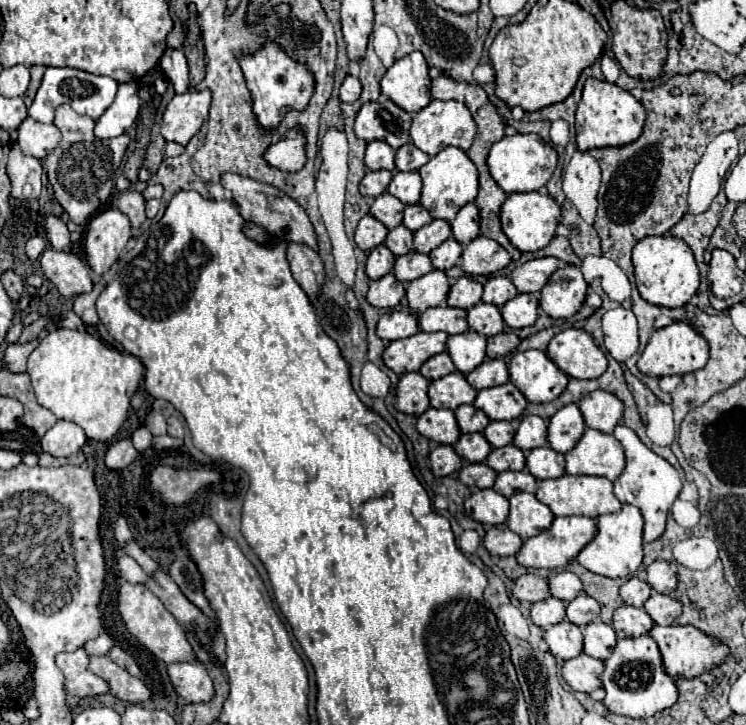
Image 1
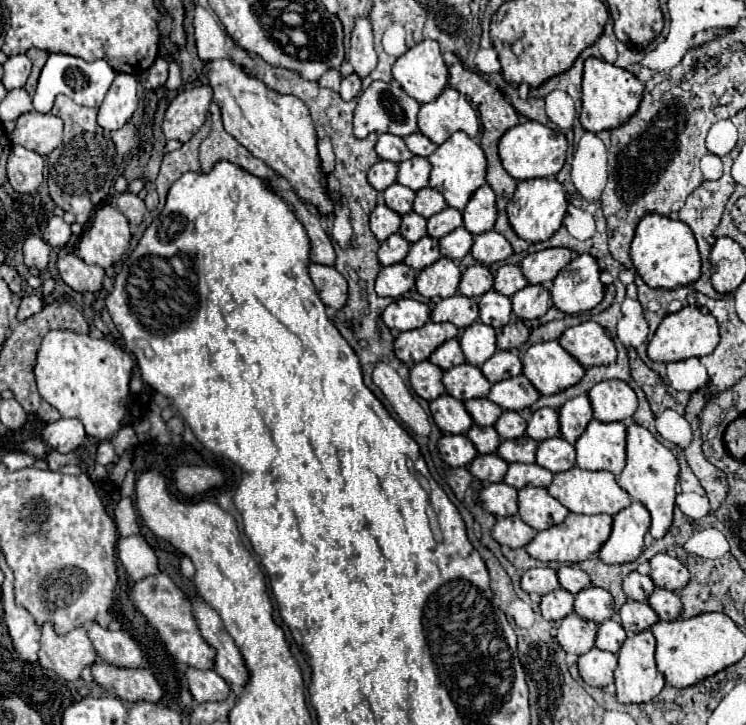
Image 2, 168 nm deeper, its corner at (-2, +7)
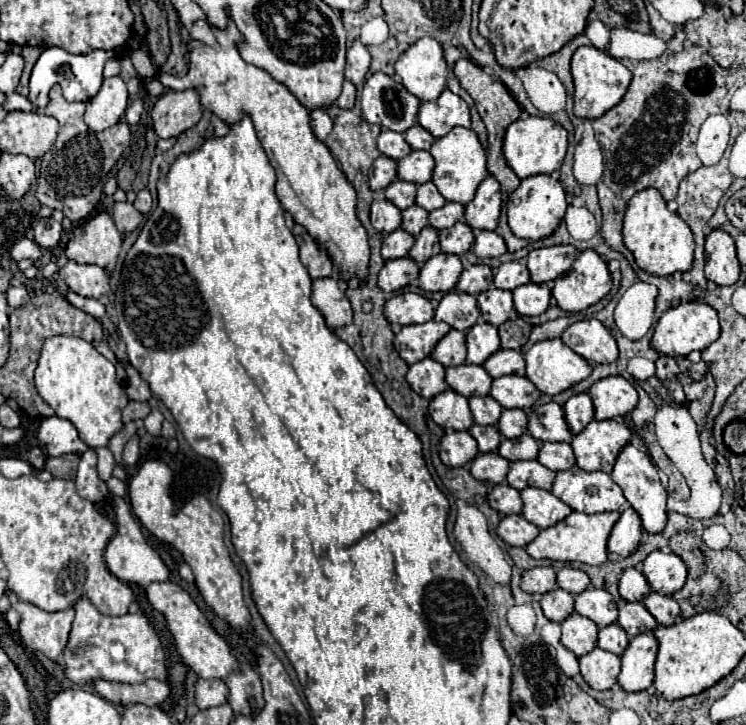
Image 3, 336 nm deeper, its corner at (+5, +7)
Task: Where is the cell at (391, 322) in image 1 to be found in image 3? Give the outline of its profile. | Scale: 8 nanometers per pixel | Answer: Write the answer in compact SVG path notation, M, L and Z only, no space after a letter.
M400 293L386 303L384 309L386 319L392 325L412 325L412 323L426 323L434 319L432 303L418 293Z

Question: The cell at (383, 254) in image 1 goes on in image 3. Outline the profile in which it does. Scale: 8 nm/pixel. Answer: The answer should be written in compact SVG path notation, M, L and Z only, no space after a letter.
M396 229L392 233L388 233L384 237L384 243L382 243L382 257L384 259L398 259L398 257L406 257L408 251L412 249L414 245L414 235L406 233L404 229Z

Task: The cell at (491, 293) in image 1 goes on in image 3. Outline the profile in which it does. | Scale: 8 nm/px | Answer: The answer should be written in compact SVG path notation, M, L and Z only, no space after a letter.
M508 261L508 263L502 263L494 275L494 285L498 289L516 289L520 285L526 285L530 283L530 273L528 273L528 267L520 261Z

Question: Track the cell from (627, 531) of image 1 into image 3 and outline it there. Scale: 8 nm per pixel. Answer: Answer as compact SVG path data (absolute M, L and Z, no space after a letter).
M630 507L622 511L618 523L614 525L610 533L610 541L608 541L608 551L620 557L628 557L636 551L640 543L640 535L642 535L642 521L638 513Z

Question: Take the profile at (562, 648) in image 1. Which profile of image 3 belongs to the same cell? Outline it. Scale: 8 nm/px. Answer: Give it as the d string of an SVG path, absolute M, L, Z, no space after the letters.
M572 613L562 623L562 645L578 657L590 653L598 641L598 627L588 617Z

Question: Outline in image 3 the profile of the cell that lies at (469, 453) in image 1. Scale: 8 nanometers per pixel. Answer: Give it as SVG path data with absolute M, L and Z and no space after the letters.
M472 425L470 427L470 433L472 437L478 441L478 449L480 453L488 453L488 451L496 451L498 445L500 445L500 431L496 425L488 425L488 427L482 427L482 425Z

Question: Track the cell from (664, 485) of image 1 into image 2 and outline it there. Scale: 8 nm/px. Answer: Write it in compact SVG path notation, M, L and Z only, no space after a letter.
M631 423L627 425L627 465L617 479L619 487L625 489L635 501L643 503L651 513L651 529L653 539L661 539L673 521L675 507L675 487L679 483L679 463L675 455L661 445L645 427Z

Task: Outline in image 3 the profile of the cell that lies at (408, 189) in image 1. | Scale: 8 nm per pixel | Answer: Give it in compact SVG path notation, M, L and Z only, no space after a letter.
M412 151L398 161L398 179L422 185L432 179L434 159L428 151Z

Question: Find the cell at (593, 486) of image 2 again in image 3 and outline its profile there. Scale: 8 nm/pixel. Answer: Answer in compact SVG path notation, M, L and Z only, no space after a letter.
M578 465L556 475L552 493L574 511L582 513L618 511L626 501L622 489L610 479L608 473L586 473Z

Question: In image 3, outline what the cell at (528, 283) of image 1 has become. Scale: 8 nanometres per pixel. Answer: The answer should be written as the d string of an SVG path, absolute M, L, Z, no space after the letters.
M554 245L544 249L534 249L528 253L528 269L534 283L554 281L556 277L568 273L578 255L574 245Z

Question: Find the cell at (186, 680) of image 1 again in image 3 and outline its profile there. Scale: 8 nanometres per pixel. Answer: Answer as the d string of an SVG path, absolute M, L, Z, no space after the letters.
M198 679L196 683L196 705L200 709L210 709L224 705L228 701L226 683L220 679Z

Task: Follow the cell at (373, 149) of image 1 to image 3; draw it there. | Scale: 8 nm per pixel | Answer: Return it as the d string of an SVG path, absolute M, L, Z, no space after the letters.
M382 129L380 137L378 137L378 149L380 149L382 155L386 155L390 159L396 159L396 161L406 157L412 151L410 145L406 143L404 135L402 133L394 133L390 129Z

